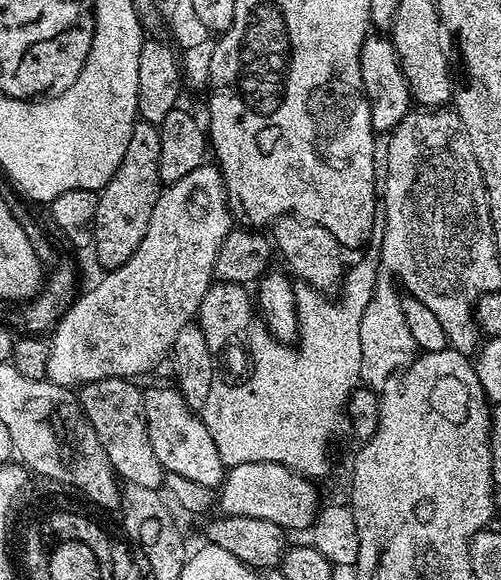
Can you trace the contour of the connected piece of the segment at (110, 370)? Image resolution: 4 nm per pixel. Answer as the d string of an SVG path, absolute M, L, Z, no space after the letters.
M205 163L199 165L194 171L188 175L184 175L182 179L173 182L167 186L156 200L154 212L151 215L150 226L147 228L146 235L143 237L142 243L139 244L138 250L127 260L121 268L109 270L104 279L96 284L85 294L79 294L75 301L72 302L71 308L68 309L66 315L56 325L50 339L49 349L50 359L47 360L47 380L52 381L56 385L64 388L71 388L81 385L86 381L97 381L106 377L136 377L138 373L144 372L150 368L164 353L169 352L174 339L178 335L178 331L186 324L189 324L199 312L202 299L214 279L213 265L216 262L218 247L221 246L222 239L231 228L234 221L230 217L230 211L226 205L228 204L227 189L224 186L224 176L220 172L219 166L214 163Z

